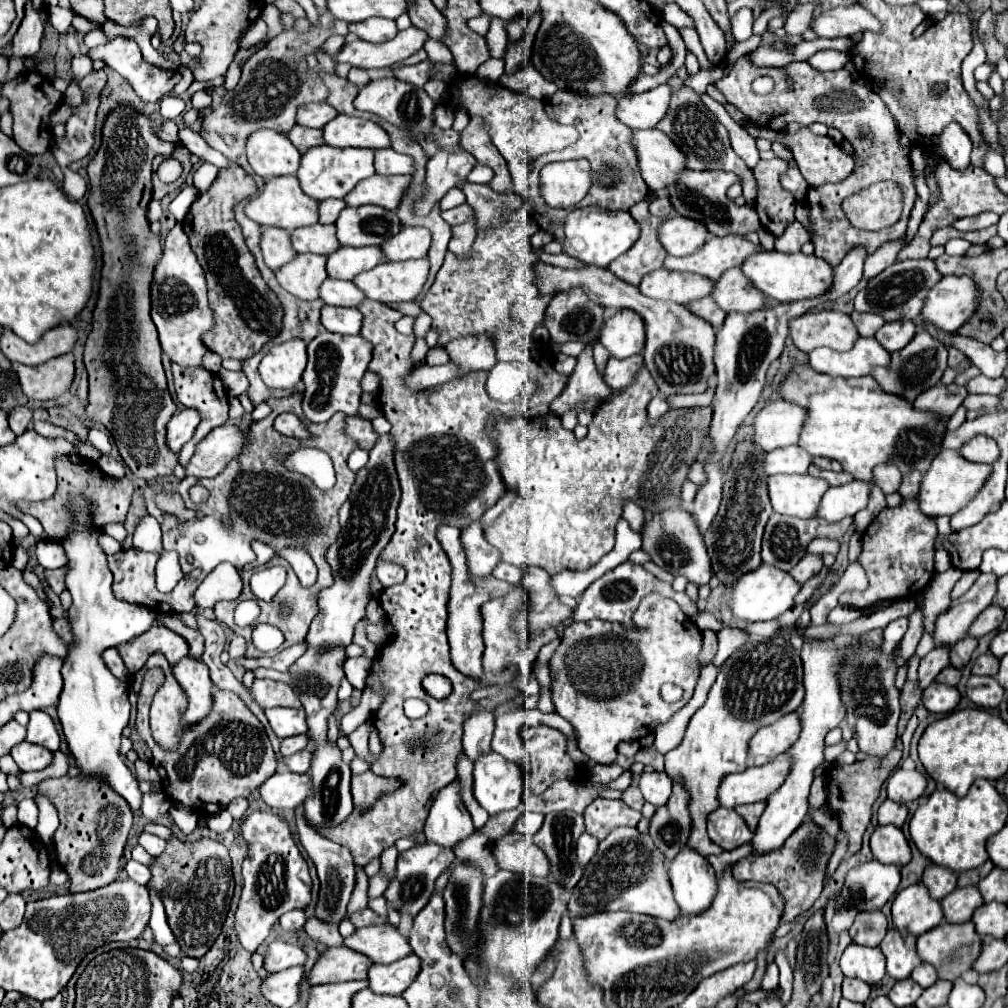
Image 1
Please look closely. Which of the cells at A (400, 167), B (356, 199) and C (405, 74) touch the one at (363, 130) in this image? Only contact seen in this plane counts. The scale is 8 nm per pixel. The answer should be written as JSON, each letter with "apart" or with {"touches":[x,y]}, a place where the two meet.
{"A":{"touches":[382,148]},"B":"apart","C":"apart"}

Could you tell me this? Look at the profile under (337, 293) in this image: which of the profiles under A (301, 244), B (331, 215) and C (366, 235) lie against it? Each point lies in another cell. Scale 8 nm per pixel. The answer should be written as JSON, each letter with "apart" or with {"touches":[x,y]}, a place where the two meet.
{"A":"apart","B":"apart","C":"apart"}

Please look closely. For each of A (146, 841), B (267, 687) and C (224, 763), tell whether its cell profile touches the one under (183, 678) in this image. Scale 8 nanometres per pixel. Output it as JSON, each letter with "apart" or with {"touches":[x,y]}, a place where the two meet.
{"A":"apart","B":"apart","C":{"touches":[210,710]}}

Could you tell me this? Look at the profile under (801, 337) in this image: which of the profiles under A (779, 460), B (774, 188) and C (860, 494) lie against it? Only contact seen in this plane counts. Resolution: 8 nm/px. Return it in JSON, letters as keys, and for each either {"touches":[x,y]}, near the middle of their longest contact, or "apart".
{"A":"apart","B":"apart","C":"apart"}

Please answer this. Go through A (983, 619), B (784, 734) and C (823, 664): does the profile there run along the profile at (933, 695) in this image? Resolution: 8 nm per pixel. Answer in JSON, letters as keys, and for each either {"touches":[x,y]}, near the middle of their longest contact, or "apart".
{"A":"apart","B":"apart","C":"apart"}

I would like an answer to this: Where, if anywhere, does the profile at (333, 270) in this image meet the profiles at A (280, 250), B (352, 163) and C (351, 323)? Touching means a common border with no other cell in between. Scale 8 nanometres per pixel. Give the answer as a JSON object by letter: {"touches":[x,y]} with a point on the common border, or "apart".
{"A":"apart","B":"apart","C":"apart"}

